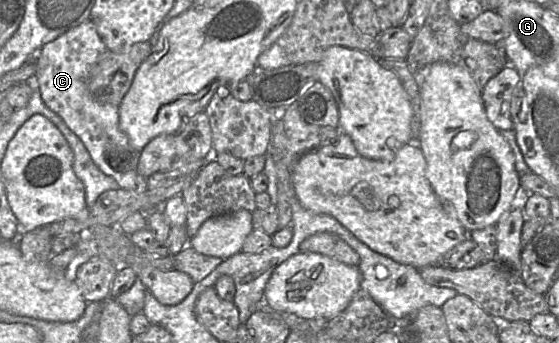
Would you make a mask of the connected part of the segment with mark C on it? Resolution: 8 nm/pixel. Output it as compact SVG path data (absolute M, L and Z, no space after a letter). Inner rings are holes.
M89 19L71 28L55 40L43 45L38 53L35 81L45 105L56 113L74 132L88 150L93 162L107 176L112 177L124 190L143 193L147 191L147 178L138 173L140 152L129 143L127 135L119 127L119 106L100 104L89 93L87 82L91 68L107 50L95 25Z

